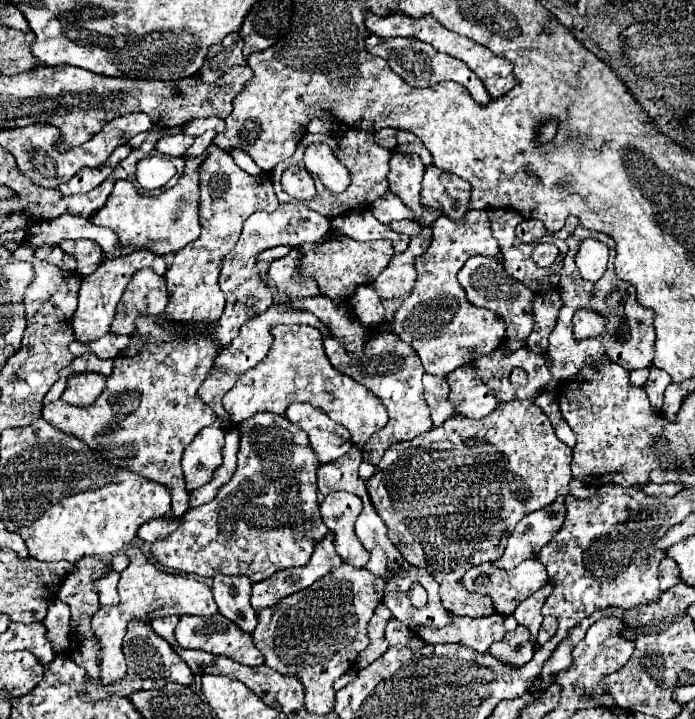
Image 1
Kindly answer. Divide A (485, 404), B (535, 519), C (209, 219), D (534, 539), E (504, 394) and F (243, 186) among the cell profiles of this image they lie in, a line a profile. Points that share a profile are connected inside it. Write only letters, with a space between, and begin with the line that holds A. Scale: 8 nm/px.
A
B D
C F
E

